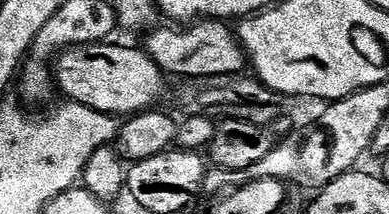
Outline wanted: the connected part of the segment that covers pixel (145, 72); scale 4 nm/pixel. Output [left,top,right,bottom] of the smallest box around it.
[54,41,166,117]

